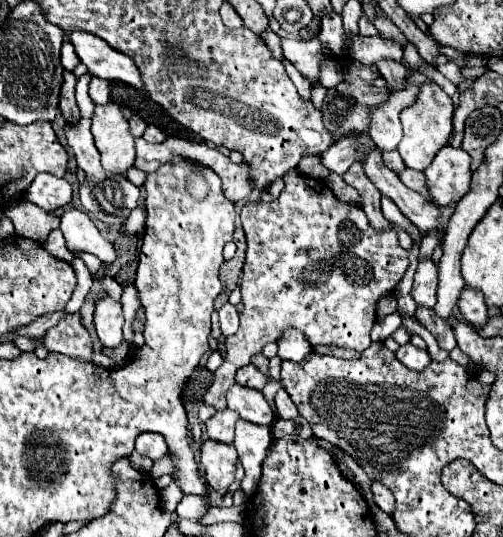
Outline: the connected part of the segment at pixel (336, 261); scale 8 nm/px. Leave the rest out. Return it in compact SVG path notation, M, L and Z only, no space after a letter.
M296 169L288 171L284 177L284 183L286 187L282 189L280 197L270 201L270 203L262 203L262 201L250 201L242 207L242 227L244 227L244 233L246 233L246 241L248 241L248 251L246 251L246 263L244 263L244 269L242 269L242 281L240 281L240 287L242 287L242 303L244 303L244 311L240 313L240 329L226 337L226 355L224 355L224 363L214 371L214 381L208 389L208 393L204 395L204 403L214 407L216 411L224 409L226 407L226 391L234 385L234 373L248 365L252 361L254 355L262 353L264 345L266 343L272 343L272 341L278 341L278 337L282 335L284 329L298 329L304 333L304 337L310 341L310 345L336 345L336 347L344 347L344 349L354 349L358 353L362 353L364 349L368 349L368 345L372 343L370 341L370 331L372 331L372 325L376 321L376 303L378 299L386 297L386 295L392 295L396 285L400 283L400 279L404 277L406 269L408 269L408 255L406 255L406 249L402 249L398 245L398 237L396 237L396 231L390 227L382 233L374 231L364 215L364 211L358 207L358 205L350 205L350 203L344 203L340 201L332 189L324 183L324 181L316 181L312 177L304 177L300 175Z

